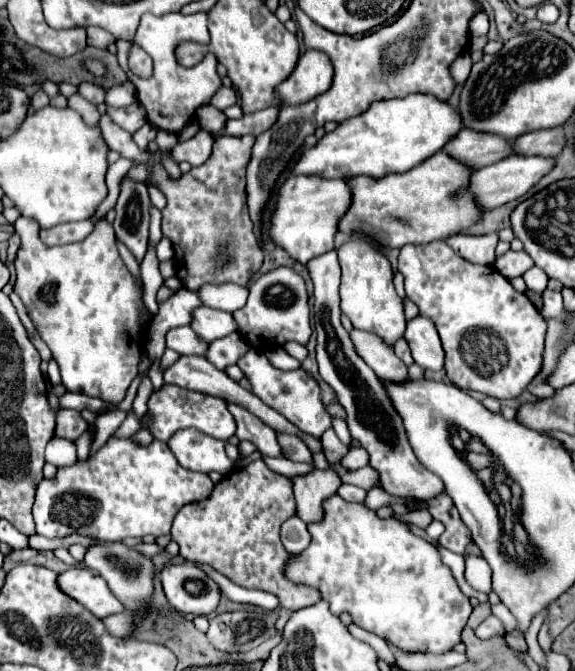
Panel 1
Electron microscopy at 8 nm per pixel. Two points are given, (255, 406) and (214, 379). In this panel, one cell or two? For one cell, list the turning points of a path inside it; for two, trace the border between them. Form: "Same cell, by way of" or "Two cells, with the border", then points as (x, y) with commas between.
Same cell, by way of (234, 395)

